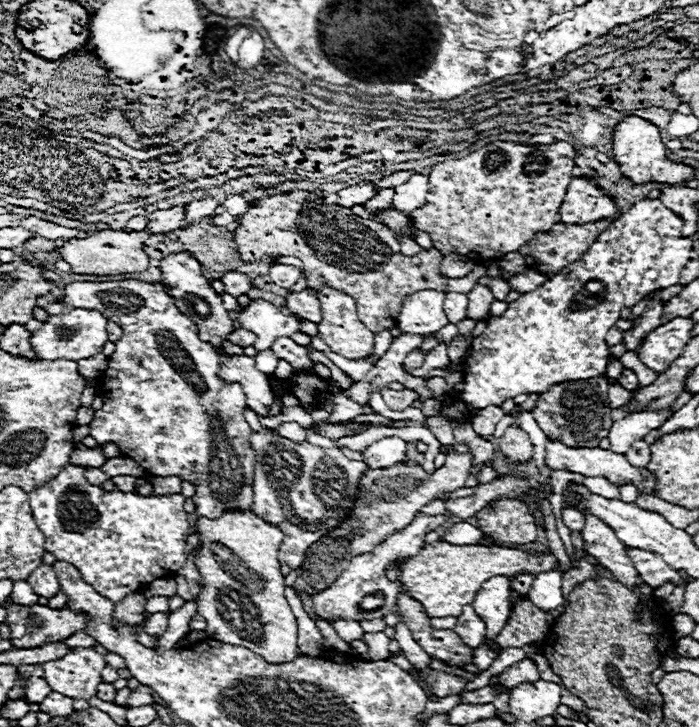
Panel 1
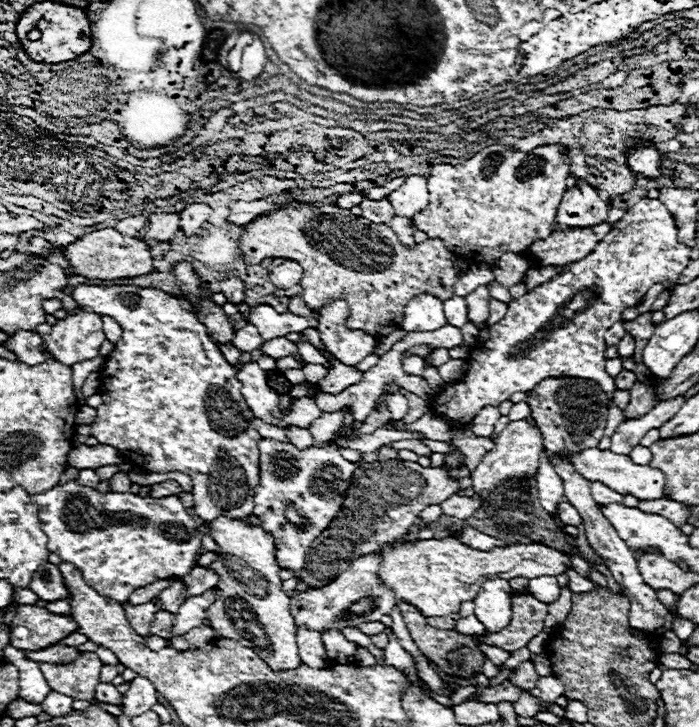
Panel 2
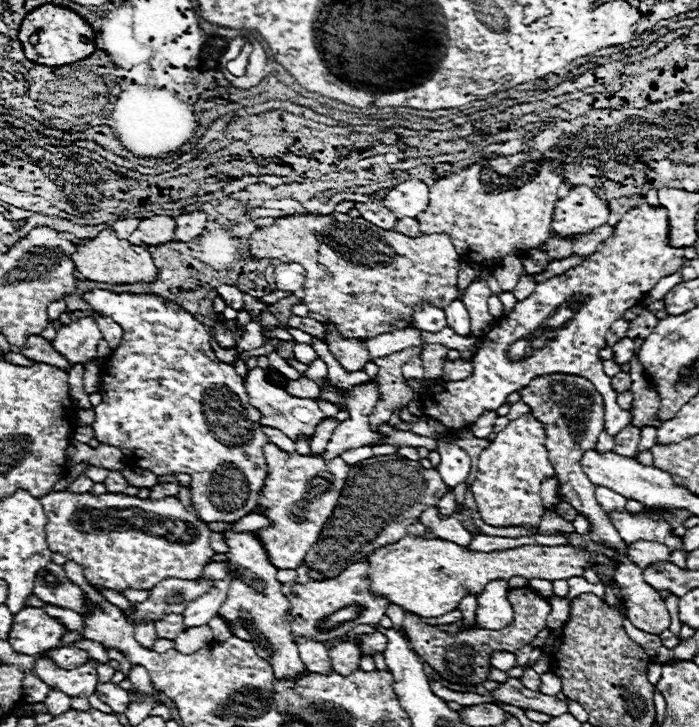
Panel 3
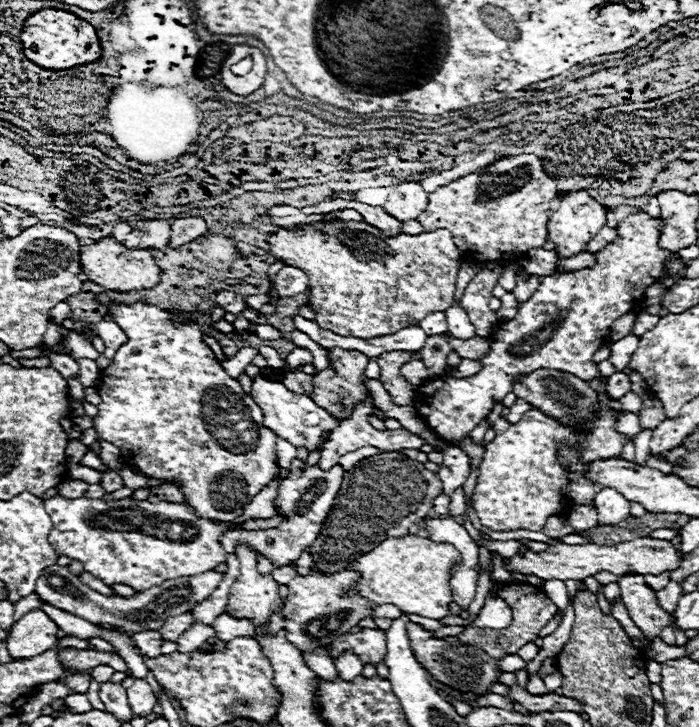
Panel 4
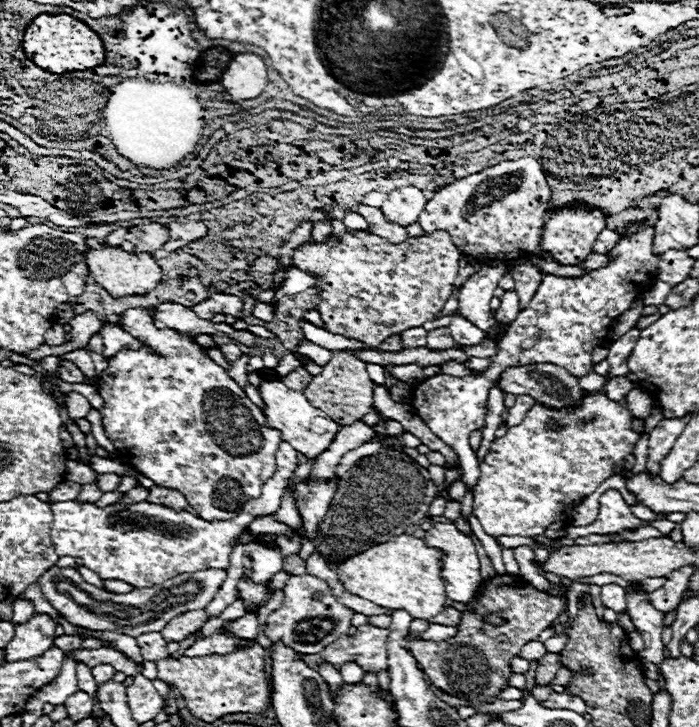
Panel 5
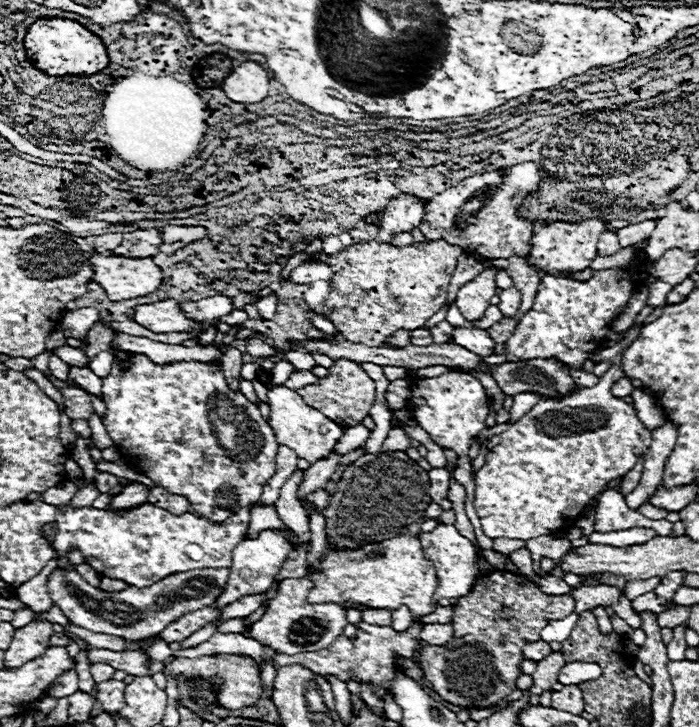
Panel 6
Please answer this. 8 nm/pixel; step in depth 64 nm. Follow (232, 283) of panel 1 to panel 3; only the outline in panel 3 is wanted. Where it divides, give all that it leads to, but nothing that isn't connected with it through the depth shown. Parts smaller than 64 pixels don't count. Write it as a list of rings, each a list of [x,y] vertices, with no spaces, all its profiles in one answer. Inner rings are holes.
[[[220,284],[220,286],[216,288],[216,292],[218,292],[218,296],[226,302],[226,306],[230,306],[230,308],[234,308],[234,310],[242,310],[242,306],[244,306],[242,296],[244,296],[244,294],[242,294],[236,286]]]

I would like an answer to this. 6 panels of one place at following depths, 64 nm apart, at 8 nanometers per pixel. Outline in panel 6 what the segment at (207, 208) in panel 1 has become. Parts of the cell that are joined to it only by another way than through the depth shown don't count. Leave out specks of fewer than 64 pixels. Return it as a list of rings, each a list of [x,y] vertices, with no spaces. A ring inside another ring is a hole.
[[[164,226],[164,244],[160,246],[160,252],[172,254],[180,248],[184,248],[190,242],[202,240],[206,236],[204,226]]]

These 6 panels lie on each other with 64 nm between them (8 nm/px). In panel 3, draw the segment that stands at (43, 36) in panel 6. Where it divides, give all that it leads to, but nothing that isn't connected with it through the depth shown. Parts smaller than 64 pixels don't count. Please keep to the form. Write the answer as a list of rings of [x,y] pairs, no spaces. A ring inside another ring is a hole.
[[[44,4],[28,12],[20,24],[18,40],[22,42],[26,58],[36,64],[44,64],[44,66],[72,64],[82,58],[88,58],[94,50],[94,30],[88,24],[88,20],[70,8],[54,6],[54,4]],[[34,32],[38,32],[38,42],[30,44],[30,36]]]

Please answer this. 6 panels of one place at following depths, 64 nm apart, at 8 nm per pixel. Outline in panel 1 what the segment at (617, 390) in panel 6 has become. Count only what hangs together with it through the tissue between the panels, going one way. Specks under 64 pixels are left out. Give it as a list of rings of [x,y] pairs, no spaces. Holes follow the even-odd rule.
[[[624,368],[624,372],[622,372],[622,376],[618,378],[618,382],[620,382],[622,388],[626,388],[626,390],[636,390],[636,388],[638,388],[638,378],[636,378],[636,374],[634,374],[632,370],[628,370],[628,368]]]

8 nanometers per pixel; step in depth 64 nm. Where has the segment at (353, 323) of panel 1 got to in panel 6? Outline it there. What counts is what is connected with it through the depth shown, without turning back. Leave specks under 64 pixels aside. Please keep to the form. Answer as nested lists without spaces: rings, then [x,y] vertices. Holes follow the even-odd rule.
[[[340,358],[340,360],[334,360],[332,368],[328,368],[328,376],[320,378],[316,384],[300,388],[298,394],[308,402],[308,406],[320,410],[326,418],[332,418],[342,428],[348,428],[352,426],[352,420],[360,424],[368,416],[376,398],[376,386],[358,362]]]

